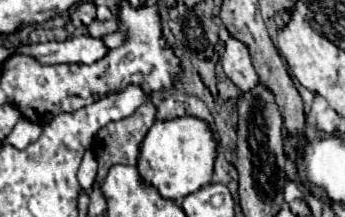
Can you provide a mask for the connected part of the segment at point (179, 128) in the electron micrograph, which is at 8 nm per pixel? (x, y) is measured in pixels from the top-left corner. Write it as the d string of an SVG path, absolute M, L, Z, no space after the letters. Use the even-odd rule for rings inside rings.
M186 115L170 121L156 121L148 131L138 159L138 171L146 185L154 185L162 197L180 201L212 181L218 143L204 119Z

